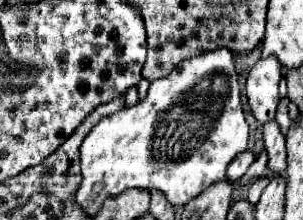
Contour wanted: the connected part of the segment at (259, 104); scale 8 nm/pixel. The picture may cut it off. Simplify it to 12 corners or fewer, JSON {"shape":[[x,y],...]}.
{"shape":[[259,59],[247,75],[249,107],[259,123],[275,117],[281,63]]}

